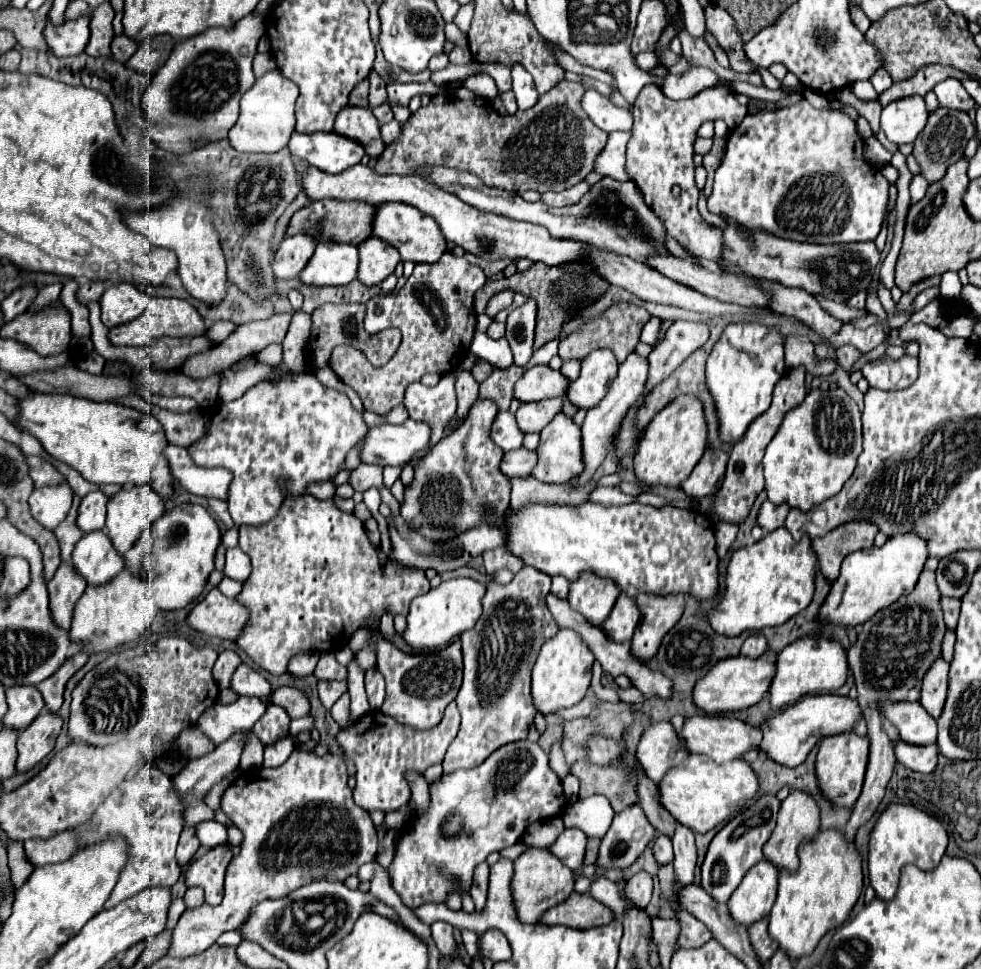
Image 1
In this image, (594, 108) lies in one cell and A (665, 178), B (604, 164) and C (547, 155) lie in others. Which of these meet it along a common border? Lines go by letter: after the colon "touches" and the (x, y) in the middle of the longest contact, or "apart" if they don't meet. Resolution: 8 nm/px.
A: touches (633, 118)
B: touches (619, 130)
C: touches (588, 115)

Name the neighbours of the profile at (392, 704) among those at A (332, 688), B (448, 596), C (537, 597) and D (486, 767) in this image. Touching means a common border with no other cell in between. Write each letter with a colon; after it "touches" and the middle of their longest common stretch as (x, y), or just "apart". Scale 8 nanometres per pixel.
A: apart
B: touches (437, 649)
C: touches (463, 667)
D: apart

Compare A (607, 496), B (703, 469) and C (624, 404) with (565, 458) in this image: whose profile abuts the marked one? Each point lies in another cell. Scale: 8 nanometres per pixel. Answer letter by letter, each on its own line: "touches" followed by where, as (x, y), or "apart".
A: apart
B: apart
C: touches (581, 456)

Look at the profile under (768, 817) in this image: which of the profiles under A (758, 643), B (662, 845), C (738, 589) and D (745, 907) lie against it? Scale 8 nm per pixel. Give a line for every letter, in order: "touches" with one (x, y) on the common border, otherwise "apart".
A: apart
B: apart
C: apart
D: touches (742, 879)

